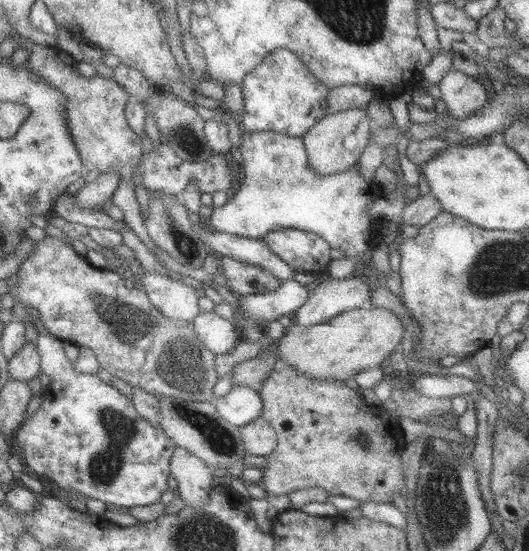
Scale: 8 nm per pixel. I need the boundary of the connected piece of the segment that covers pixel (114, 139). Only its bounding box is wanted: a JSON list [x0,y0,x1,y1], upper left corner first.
[20,38,156,253]

